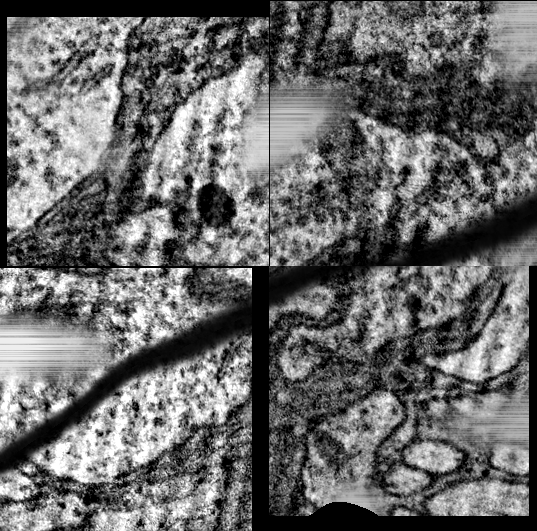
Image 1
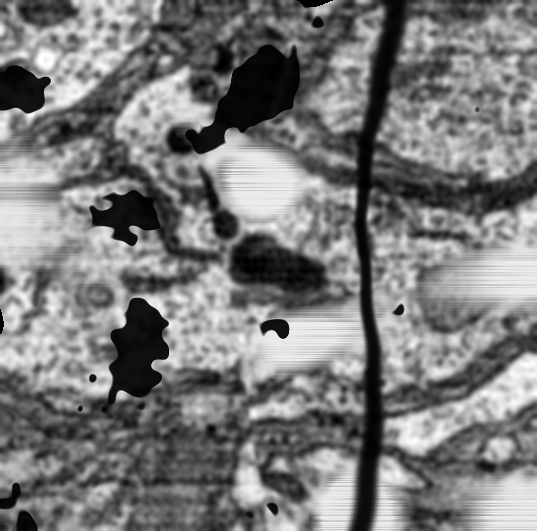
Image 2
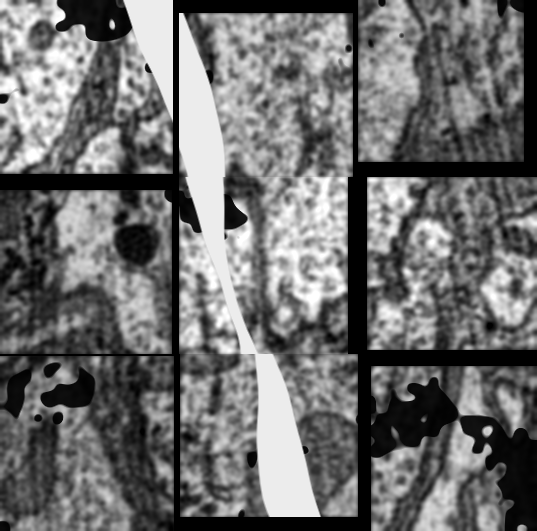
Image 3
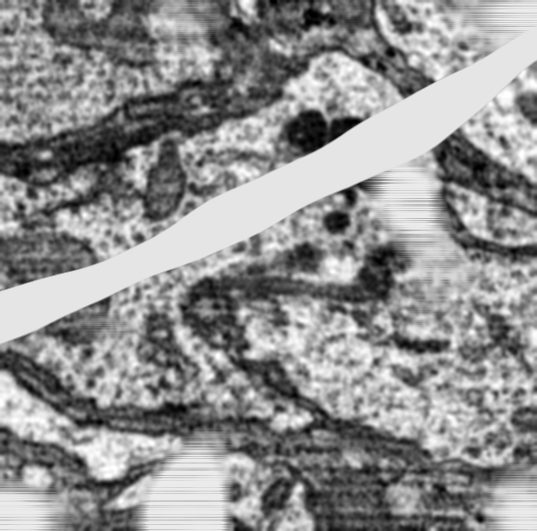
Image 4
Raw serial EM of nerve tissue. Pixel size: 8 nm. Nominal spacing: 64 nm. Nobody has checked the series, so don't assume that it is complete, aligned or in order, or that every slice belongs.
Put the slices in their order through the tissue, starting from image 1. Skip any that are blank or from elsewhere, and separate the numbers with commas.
1, 3, 4, 2

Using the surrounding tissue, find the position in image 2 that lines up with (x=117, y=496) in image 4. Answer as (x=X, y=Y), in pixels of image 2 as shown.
(x=416, y=477)

